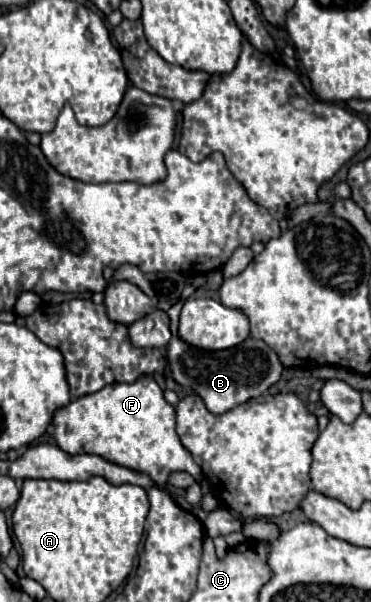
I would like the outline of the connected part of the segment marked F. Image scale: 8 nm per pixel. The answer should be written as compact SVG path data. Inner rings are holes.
M143 375L143 377L141 377L141 379L137 379L137 381L135 381L135 383L131 383L131 385L129 385L129 383L113 383L113 385L107 385L107 387L103 387L103 389L101 389L101 391L97 391L97 393L89 393L89 395L83 395L83 397L77 397L77 399L73 399L73 401L71 401L71 403L67 403L67 405L65 405L65 407L59 407L59 409L57 409L57 411L55 411L55 415L53 415L53 421L51 421L51 425L53 425L53 439L55 439L55 443L57 443L57 445L59 445L59 447L61 447L61 449L63 449L63 451L67 451L67 453L91 453L91 455L99 455L99 457L103 457L103 459L107 459L107 461L111 461L111 463L117 463L117 465L121 465L121 467L127 467L127 469L133 469L133 471L139 471L139 473L145 473L145 475L149 475L149 477L151 477L151 479L153 479L153 481L155 481L155 483L157 483L157 485L159 485L159 487L161 487L161 488L162 488L162 489L165 489L165 490L168 490L168 493L169 493L169 494L170 494L170 495L171 495L171 496L172 496L172 497L173 497L173 498L174 498L174 500L175 500L175 501L176 501L176 502L177 502L177 503L178 503L178 504L179 504L179 505L180 505L180 506L181 506L181 507L182 507L182 508L183 508L183 509L185 509L185 510L187 510L187 511L190 511L190 510L188 510L188 508L185 508L185 502L180 502L180 496L178 496L178 494L174 494L174 493L172 493L172 492L171 492L171 491L170 491L170 490L169 490L169 489L168 489L168 485L167 485L167 481L168 481L168 477L169 477L169 473L173 473L173 471L187 471L187 473L189 473L189 475L193 475L193 477L195 477L195 479L197 479L197 481L201 481L201 479L203 479L203 473L201 473L201 469L199 469L199 467L197 467L197 463L195 463L195 461L193 461L193 457L191 457L191 455L189 455L189 451L187 451L187 449L185 449L185 447L183 447L183 445L181 445L181 441L179 441L179 437L177 437L177 433L175 433L175 409L173 409L173 407L171 407L171 405L169 405L169 403L167 403L167 401L165 401L165 397L163 397L163 391L161 391L161 387L159 387L159 385L157 385L157 383L155 383L155 379L153 379L153 377L151 377L151 375L149 375L149 377L147 377L147 375Z

